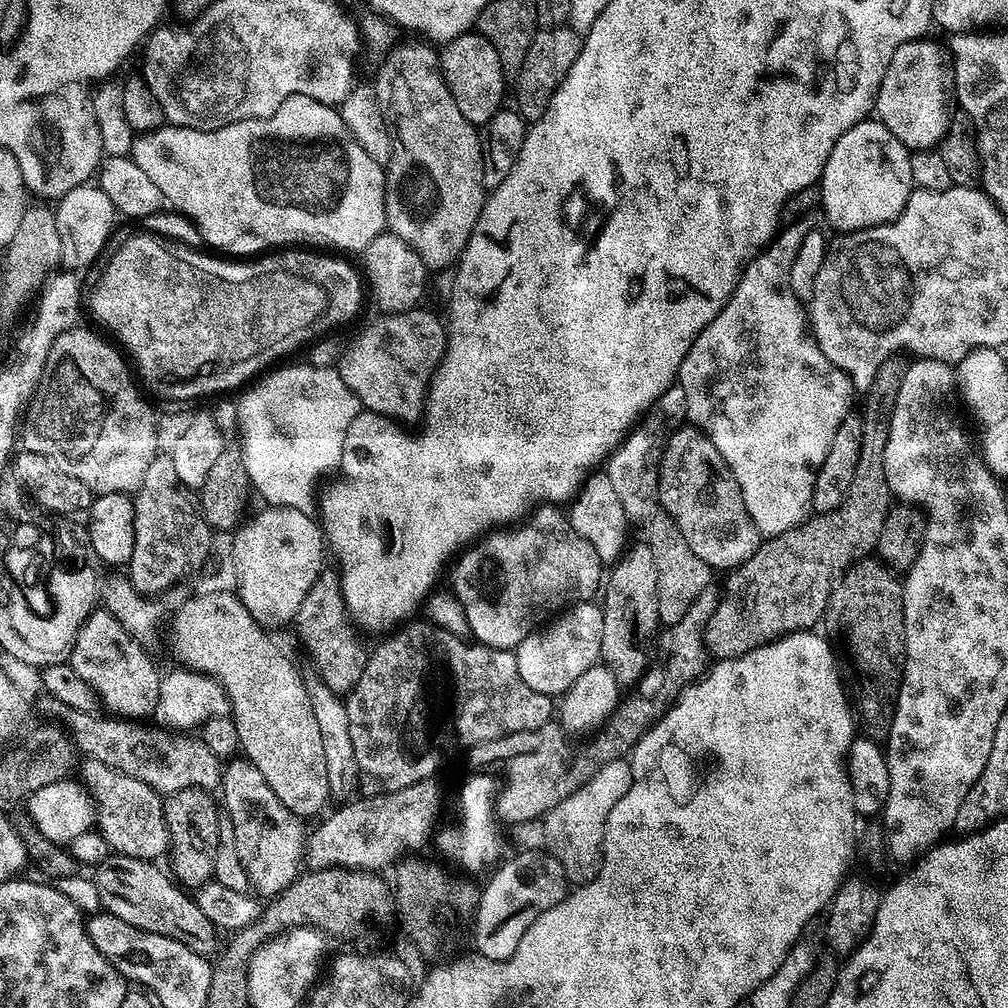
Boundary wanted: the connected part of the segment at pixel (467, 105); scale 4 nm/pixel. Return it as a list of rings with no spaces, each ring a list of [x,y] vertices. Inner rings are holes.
[[[475,30],[464,32],[458,38],[448,41],[439,49],[440,75],[443,76],[450,94],[454,94],[454,102],[458,102],[458,110],[471,124],[483,126],[500,111],[504,100],[504,76],[506,69],[498,56],[498,50],[482,33]]]

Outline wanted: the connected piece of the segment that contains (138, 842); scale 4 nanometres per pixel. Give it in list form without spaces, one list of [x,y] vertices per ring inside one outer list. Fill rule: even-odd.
[[[85,759],[83,764],[82,780],[96,804],[98,830],[106,838],[109,849],[130,858],[159,861],[159,856],[170,848],[161,793],[146,786],[146,782],[138,782],[138,778],[130,778],[97,760]]]

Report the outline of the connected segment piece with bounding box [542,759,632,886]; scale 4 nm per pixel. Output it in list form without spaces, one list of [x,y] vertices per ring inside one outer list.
[[[627,759],[615,760],[592,775],[590,782],[583,784],[570,798],[566,798],[543,816],[543,847],[562,862],[562,870],[566,870],[569,881],[573,885],[589,884],[600,872],[600,863],[604,861],[604,835],[606,834],[606,818],[610,818],[610,810],[630,790],[632,785],[632,766]]]

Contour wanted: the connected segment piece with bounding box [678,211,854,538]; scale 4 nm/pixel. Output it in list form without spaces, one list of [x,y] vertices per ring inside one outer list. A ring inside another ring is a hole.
[[[819,211],[808,212],[798,220],[785,223],[783,227],[777,231],[766,248],[763,248],[759,254],[744,267],[744,273],[740,276],[738,286],[734,290],[734,294],[726,302],[726,306],[714,318],[714,322],[710,322],[702,330],[702,334],[698,334],[692,340],[690,350],[686,354],[686,358],[682,358],[682,366],[678,383],[682,386],[682,390],[686,390],[686,410],[688,411],[688,420],[695,424],[714,442],[714,446],[718,446],[718,450],[722,454],[722,458],[726,458],[726,464],[730,466],[730,470],[734,474],[734,478],[738,482],[738,486],[742,490],[742,498],[746,502],[746,510],[750,514],[750,518],[754,518],[754,526],[758,526],[761,537],[777,536],[791,528],[797,528],[799,524],[803,524],[809,519],[810,509],[812,508],[812,495],[814,494],[814,482],[818,470],[822,466],[822,462],[826,462],[826,454],[830,454],[830,442],[834,442],[834,434],[838,434],[838,426],[842,426],[842,422],[853,411],[852,396],[854,397],[854,389],[852,380],[842,370],[838,370],[828,361],[826,354],[822,354],[822,350],[817,346],[816,339],[810,334],[810,324],[806,319],[806,308],[796,297],[794,289],[788,285],[788,275],[792,272],[792,267],[796,264],[796,259],[800,256],[800,251],[804,248],[804,239],[812,232],[812,227],[822,220]]]

